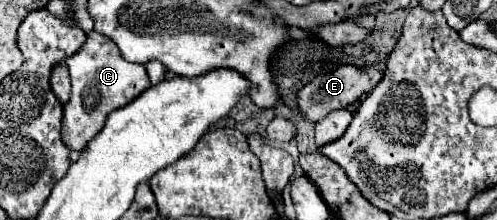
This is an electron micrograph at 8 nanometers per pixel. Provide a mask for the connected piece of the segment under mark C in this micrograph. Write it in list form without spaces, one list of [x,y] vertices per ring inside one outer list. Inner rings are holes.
[[[90,31],[80,51],[66,59],[72,77],[72,95],[70,101],[64,105],[64,119],[62,119],[62,139],[66,147],[82,151],[86,143],[98,135],[104,127],[108,113],[118,107],[124,107],[134,97],[138,97],[144,89],[150,87],[150,79],[146,75],[144,65],[130,63],[118,55],[118,47],[110,43],[104,35]]]

